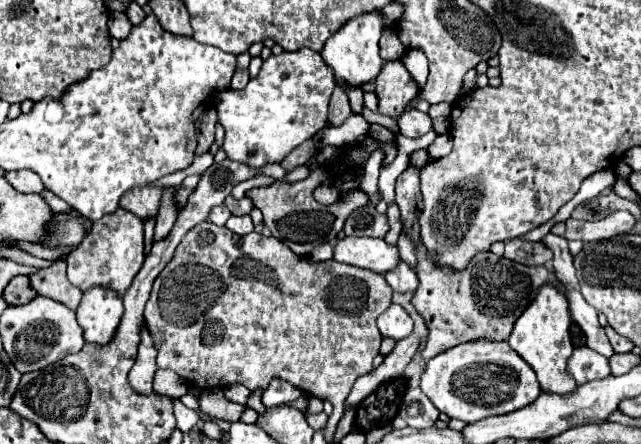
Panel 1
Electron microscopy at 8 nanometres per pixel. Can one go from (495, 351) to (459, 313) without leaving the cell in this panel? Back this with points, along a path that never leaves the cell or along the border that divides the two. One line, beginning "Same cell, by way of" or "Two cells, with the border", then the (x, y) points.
Two cells, with the border (428, 361), (441, 354), (441, 352), (446, 352), (468, 341), (478, 339), (508, 341)

